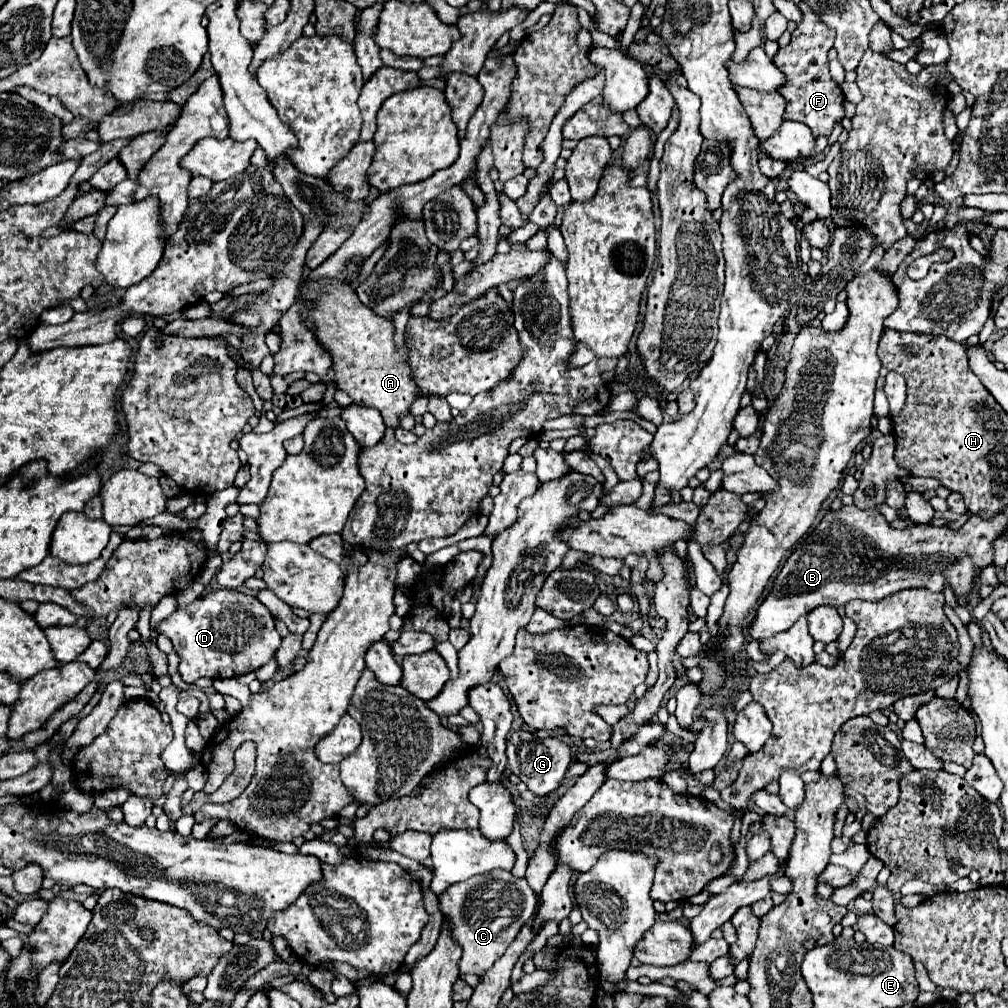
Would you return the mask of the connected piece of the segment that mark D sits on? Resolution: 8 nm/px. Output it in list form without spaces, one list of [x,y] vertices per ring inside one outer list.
[[[216,590],[172,612],[162,620],[158,632],[168,636],[180,654],[182,680],[194,684],[202,676],[236,678],[272,660],[282,642],[274,620],[272,612],[258,598],[238,590]]]

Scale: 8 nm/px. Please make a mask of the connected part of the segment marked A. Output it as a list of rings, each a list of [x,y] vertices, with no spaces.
[[[320,280],[302,290],[302,296],[314,304],[314,310],[302,314],[302,318],[306,326],[316,332],[318,342],[332,354],[336,386],[356,404],[376,408],[388,428],[400,428],[400,418],[410,412],[410,406],[418,398],[420,390],[412,378],[408,362],[410,346],[394,344],[394,322],[366,308],[358,300],[356,292],[340,280]]]

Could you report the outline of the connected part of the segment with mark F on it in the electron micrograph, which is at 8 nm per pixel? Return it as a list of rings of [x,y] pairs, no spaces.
[[[800,2],[798,6],[804,14],[804,20],[792,32],[790,44],[786,48],[780,48],[774,58],[774,64],[786,76],[786,84],[780,90],[780,94],[786,98],[784,120],[804,122],[806,126],[810,126],[816,138],[822,134],[830,136],[834,122],[844,116],[844,108],[842,108],[844,94],[828,72],[828,50],[832,48],[836,34],[806,6],[806,2]]]

